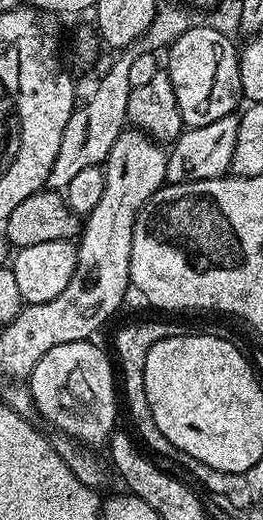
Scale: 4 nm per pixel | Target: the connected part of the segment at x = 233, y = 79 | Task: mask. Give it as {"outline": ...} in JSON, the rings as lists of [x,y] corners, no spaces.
{"outline":[[[191,24],[176,38],[165,56],[165,72],[173,84],[173,96],[177,96],[184,127],[213,124],[213,120],[221,120],[240,109],[239,102],[244,101],[244,96],[239,50],[231,43],[229,35],[222,34],[215,26]]]}

